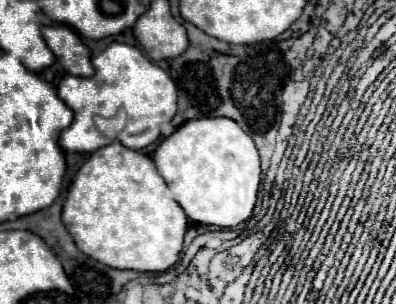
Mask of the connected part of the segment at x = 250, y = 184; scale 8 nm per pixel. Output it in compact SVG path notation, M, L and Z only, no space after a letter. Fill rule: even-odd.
M201 117L183 123L153 153L155 167L193 223L237 227L247 221L261 183L259 153L253 139L227 117Z

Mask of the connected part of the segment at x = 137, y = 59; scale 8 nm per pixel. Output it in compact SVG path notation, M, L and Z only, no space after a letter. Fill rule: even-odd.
M111 43L105 51L93 57L93 67L95 65L97 71L93 77L65 75L57 87L59 99L63 99L75 113L73 123L59 135L59 147L71 153L93 153L99 147L105 147L114 139L105 137L97 129L95 117L115 117L121 111L127 121L117 133L117 141L129 149L143 149L157 141L159 127L169 123L177 113L177 87L173 79L169 79L169 73L151 63L137 47L127 43Z

